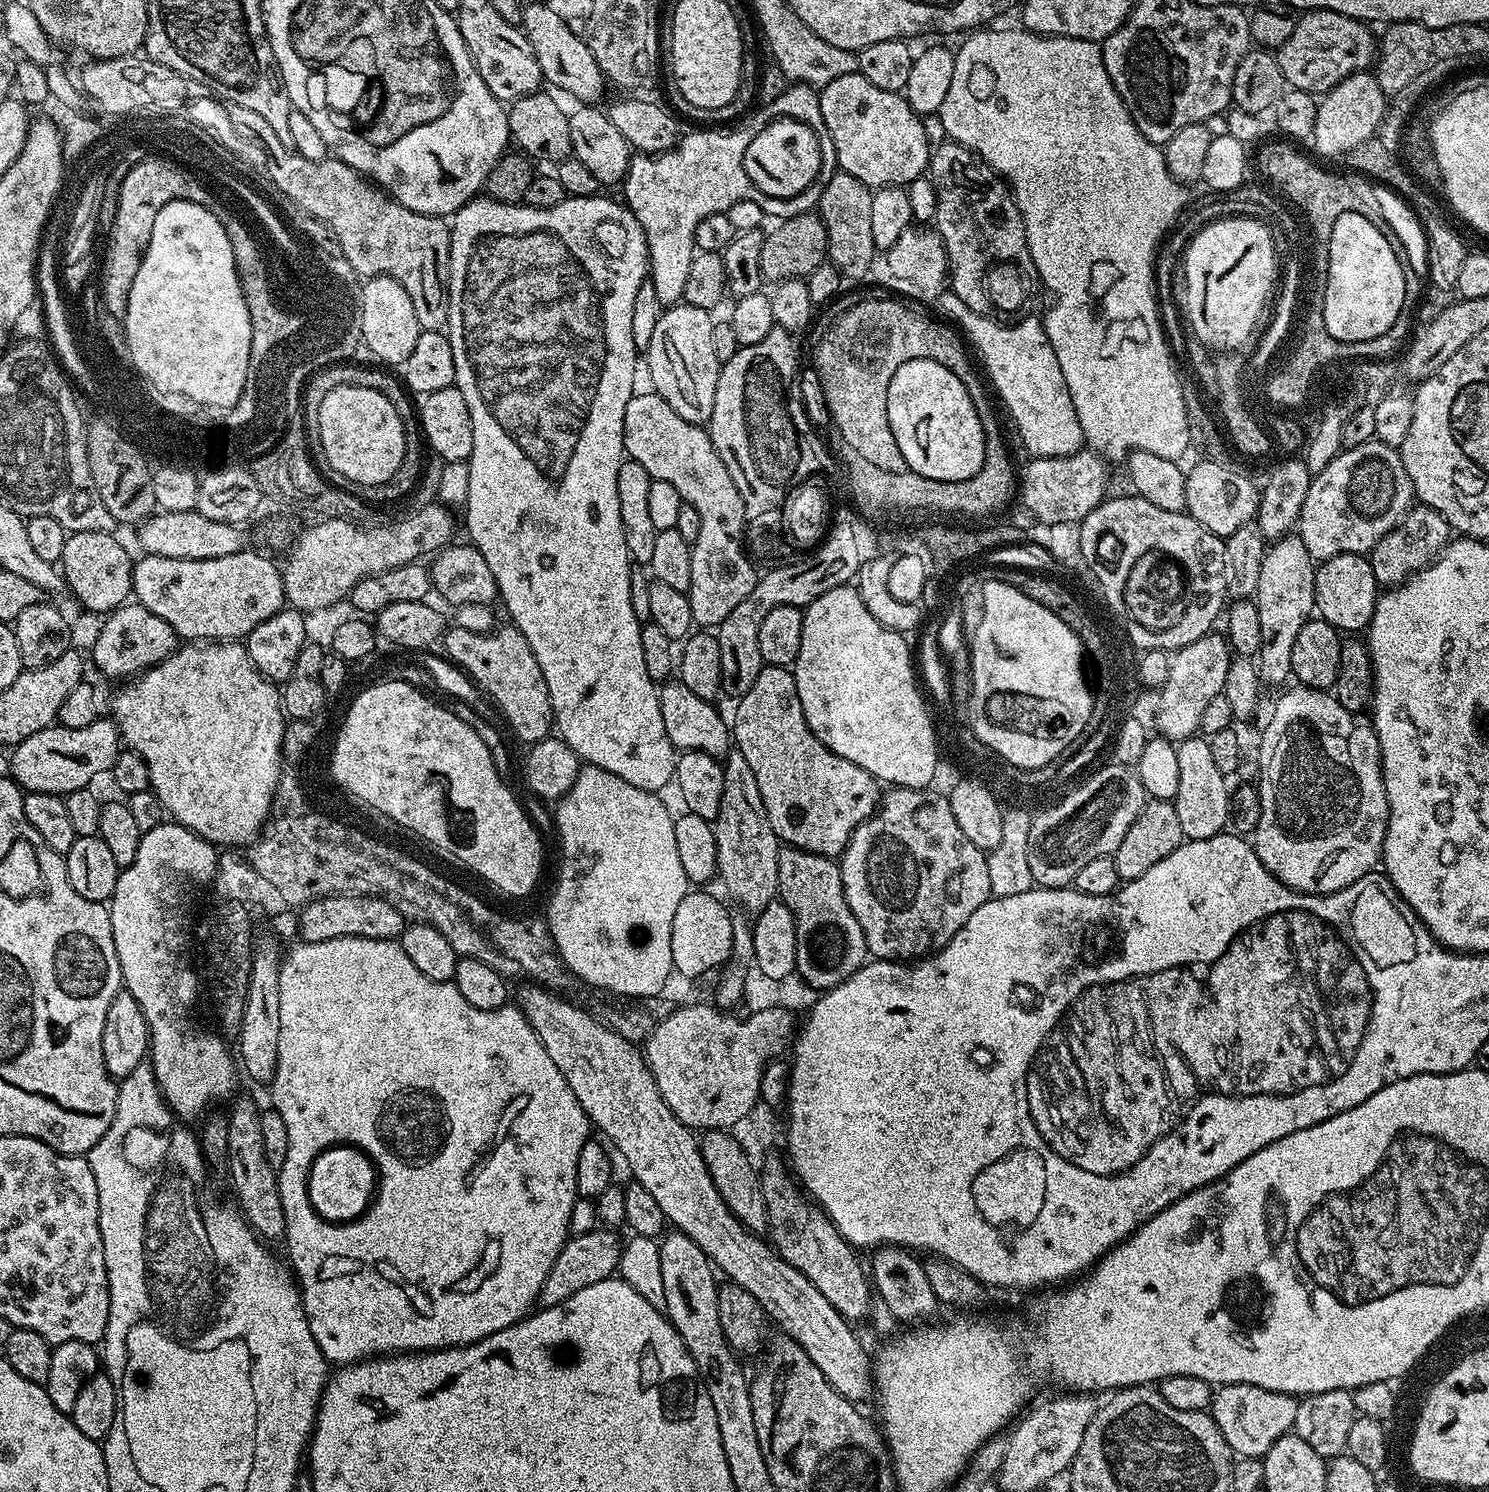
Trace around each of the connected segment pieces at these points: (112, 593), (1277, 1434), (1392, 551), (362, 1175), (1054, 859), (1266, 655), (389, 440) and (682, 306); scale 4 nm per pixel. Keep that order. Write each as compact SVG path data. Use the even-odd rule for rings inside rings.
M74 532L64 537L62 554L58 561L62 569L64 583L67 591L76 595L76 600L84 608L92 612L107 614L120 607L132 596L132 565L133 557L128 557L128 552L115 540L112 532Z
M1226 1384L1215 1389L1210 1405L1212 1421L1222 1430L1222 1438L1231 1446L1236 1456L1263 1458L1278 1442L1289 1435L1295 1426L1298 1400L1291 1392L1275 1392L1253 1384Z
M1417 503L1408 509L1400 525L1383 536L1371 550L1370 559L1377 585L1399 586L1403 584L1404 581L1416 575L1420 569L1433 563L1449 543L1450 529L1446 518L1438 514L1438 510Z
M336 1146L326 1152L322 1152L314 1166L304 1168L304 1204L308 1204L308 1212L316 1216L320 1222L332 1222L332 1220L342 1220L346 1224L366 1225L368 1212L366 1204L370 1204L370 1180L374 1172L378 1170L378 1162L356 1148L348 1146Z
M1108 762L1085 784L1072 788L1075 796L1060 808L1034 818L1029 830L1029 866L1033 881L1041 888L1067 888L1078 870L1094 858L1111 856L1118 850L1130 822L1138 818L1146 803L1143 784L1131 767Z
M1299 533L1284 535L1273 541L1265 551L1254 597L1261 626L1258 671L1265 685L1289 683L1287 680L1292 676L1294 641L1298 639L1298 630L1302 630L1316 607L1316 570L1317 565Z
M354 385L330 390L318 410L318 426L315 431L320 435L318 447L324 451L330 466L344 476L349 485L379 486L385 484L400 471L404 456L404 428L398 410L383 397L378 390L362 389Z
M683 302L665 307L658 318L658 326L654 326L654 335L650 338L650 346L646 350L648 356L648 376L652 379L651 387L656 395L668 403L670 410L678 414L678 418L686 418L686 422L707 425L714 410L714 394L718 386L718 378L722 365L714 358L714 349L710 343L710 330L714 320L709 309L690 306Z

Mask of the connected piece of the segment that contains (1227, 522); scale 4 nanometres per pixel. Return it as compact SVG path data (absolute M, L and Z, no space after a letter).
M1205 458L1198 460L1197 464L1192 469L1189 467L1186 472L1186 512L1200 522L1206 530L1210 530L1218 537L1227 538L1243 524L1253 522L1261 493L1258 491L1257 485L1252 485L1251 478L1236 472L1235 467L1227 468Z

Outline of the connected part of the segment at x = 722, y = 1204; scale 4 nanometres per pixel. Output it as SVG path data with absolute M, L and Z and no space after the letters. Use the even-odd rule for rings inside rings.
M535 982L525 983L524 988L515 989L514 996L518 1001L518 1007L528 1020L528 1025L534 1030L534 1034L542 1042L546 1054L554 1058L554 1066L566 1078L570 1090L574 1090L574 1098L582 1106L582 1110L588 1115L589 1121L593 1125L600 1127L599 1135L613 1149L620 1151L622 1159L628 1163L628 1168L632 1171L631 1179L646 1188L647 1193L658 1202L662 1208L665 1221L673 1229L685 1232L694 1243L707 1254L708 1259L721 1273L725 1272L727 1279L733 1284L742 1286L742 1290L750 1290L754 1298L764 1308L764 1315L769 1321L777 1324L779 1331L783 1335L789 1336L822 1370L822 1374L828 1379L828 1385L840 1396L853 1402L861 1402L874 1392L874 1364L864 1353L864 1348L860 1345L858 1337L852 1333L853 1325L822 1298L818 1286L806 1278L790 1262L783 1260L776 1253L771 1243L764 1244L759 1235L749 1232L747 1228L738 1222L738 1218L726 1206L726 1202L718 1194L710 1174L706 1170L706 1162L702 1162L702 1154L697 1137L693 1129L678 1119L666 1106L662 1094L658 1090L658 1082L654 1082L654 1074L650 1074L648 1063L644 1061L643 1051L634 1046L633 1041L619 1036L613 1028L607 1028L601 1024L599 1019L591 1011L585 1010L579 1004L564 999L559 994L553 994L547 988L540 987Z

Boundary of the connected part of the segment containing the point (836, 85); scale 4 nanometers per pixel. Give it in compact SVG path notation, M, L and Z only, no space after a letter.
M859 71L842 74L818 92L822 122L832 139L836 168L873 190L906 186L928 171L930 147L923 119L903 95L874 86Z

